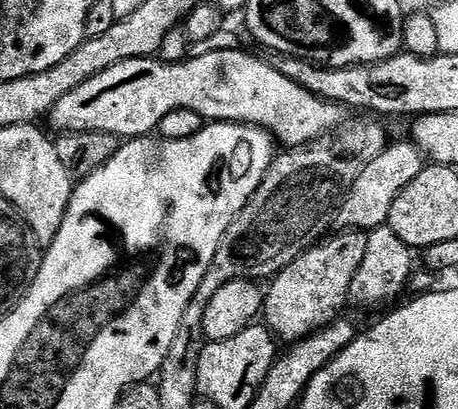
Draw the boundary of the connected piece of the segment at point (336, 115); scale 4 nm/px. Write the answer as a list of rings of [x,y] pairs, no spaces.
[[[238,47],[229,50],[211,51],[210,54],[203,55],[202,58],[190,56],[188,59],[168,65],[166,61],[158,59],[156,56],[136,57],[135,59],[127,59],[123,63],[115,63],[115,67],[107,67],[107,71],[99,71],[99,75],[95,75],[95,79],[87,79],[87,83],[83,83],[80,87],[75,87],[75,91],[71,91],[68,95],[63,95],[63,99],[59,99],[59,103],[55,103],[55,107],[50,111],[47,118],[47,125],[50,130],[57,129],[58,134],[63,133],[86,133],[87,131],[107,131],[111,135],[122,139],[141,139],[160,126],[163,115],[171,115],[171,111],[179,111],[186,109],[187,111],[195,111],[202,119],[209,123],[232,123],[235,125],[253,125],[257,129],[264,129],[274,142],[280,143],[285,147],[296,147],[298,145],[310,145],[312,141],[320,141],[322,137],[330,136],[337,132],[342,125],[346,124],[347,113],[344,108],[330,101],[325,101],[321,97],[315,96],[311,91],[307,91],[303,87],[299,87],[297,83],[287,79],[285,75],[278,72],[276,66],[269,62],[260,61],[257,57],[251,57],[244,53],[244,48]]]

